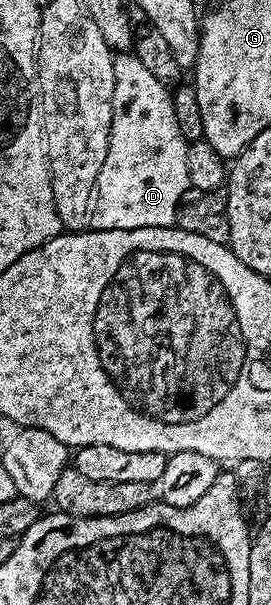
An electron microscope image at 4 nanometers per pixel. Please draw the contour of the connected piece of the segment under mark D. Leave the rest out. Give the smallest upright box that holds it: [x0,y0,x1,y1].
[88,51,190,232]

